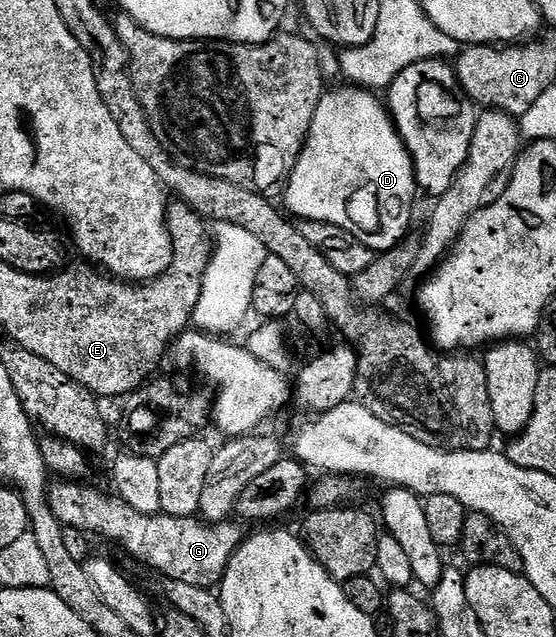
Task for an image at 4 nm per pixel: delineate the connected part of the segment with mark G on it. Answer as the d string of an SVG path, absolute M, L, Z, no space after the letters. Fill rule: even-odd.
M59 480L56 483L47 491L47 503L63 527L77 528L88 535L96 534L99 538L119 542L125 553L132 554L137 561L144 562L149 569L164 574L162 577L172 582L208 588L222 583L227 562L245 538L244 527L234 526L231 520L208 524L195 516L178 518L162 512L142 514L114 493L82 490L79 487L82 485L73 480Z

